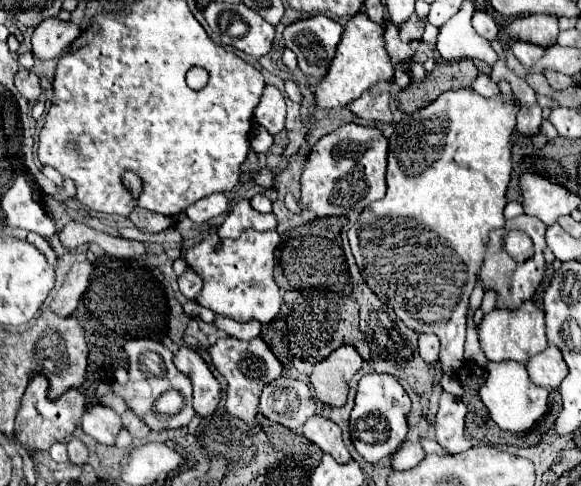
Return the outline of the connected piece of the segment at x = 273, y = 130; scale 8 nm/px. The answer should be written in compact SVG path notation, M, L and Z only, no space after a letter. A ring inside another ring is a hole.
M267 85L259 105L255 107L255 119L263 125L271 135L277 135L285 127L285 99L277 87Z

